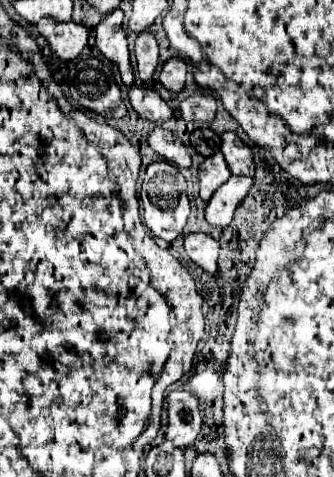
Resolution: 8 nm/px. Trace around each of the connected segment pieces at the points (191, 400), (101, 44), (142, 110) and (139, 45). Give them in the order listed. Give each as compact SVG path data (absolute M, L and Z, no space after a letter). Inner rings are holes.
M171 391L167 397L167 413L169 413L169 427L167 439L175 443L175 447L185 449L193 445L201 429L201 413L199 413L199 399L189 391Z
M117 7L117 11L111 11L111 15L103 17L101 23L95 29L95 45L97 49L113 63L119 65L123 83L133 83L133 73L129 67L129 49L127 39L123 31L123 11Z
M131 85L129 99L141 119L149 119L153 123L163 123L163 121L171 119L171 115L173 115L173 109L149 85Z
M149 31L139 33L135 41L135 57L137 57L137 73L143 81L149 81L155 73L159 61L159 47L155 37Z

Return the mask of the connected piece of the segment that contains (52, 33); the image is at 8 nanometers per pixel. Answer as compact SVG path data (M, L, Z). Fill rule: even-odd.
M41 19L37 23L37 31L47 39L51 51L63 61L79 57L89 39L89 29L75 21L55 23L51 19Z

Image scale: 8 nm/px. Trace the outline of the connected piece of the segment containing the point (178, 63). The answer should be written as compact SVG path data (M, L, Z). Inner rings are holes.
M171 58L167 61L159 73L159 83L173 91L173 93L179 93L183 91L183 87L186 85L187 79L187 63L180 58Z

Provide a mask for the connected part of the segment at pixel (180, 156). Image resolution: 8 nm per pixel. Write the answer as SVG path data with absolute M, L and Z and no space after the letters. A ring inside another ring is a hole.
M155 127L151 133L149 133L149 145L151 149L165 161L169 163L175 163L179 167L189 167L191 165L191 155L185 147L185 143L175 135L171 133L169 129L163 129L163 127Z

